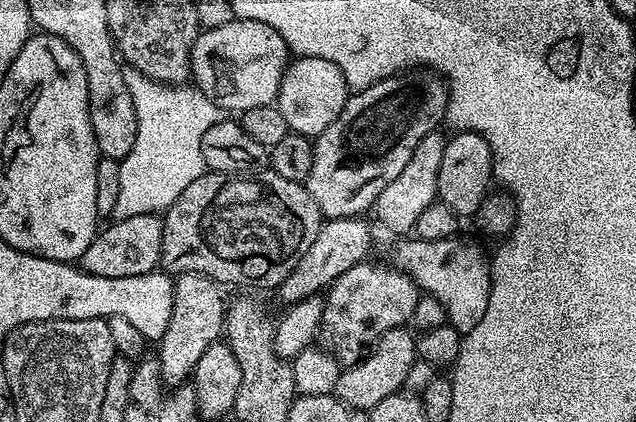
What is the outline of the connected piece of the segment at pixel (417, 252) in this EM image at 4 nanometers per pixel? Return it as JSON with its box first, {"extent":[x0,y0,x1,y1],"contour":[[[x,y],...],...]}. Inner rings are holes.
{"extent":[391,236,492,335],"contour":[[[412,236],[397,242],[400,243],[392,250],[391,265],[411,276],[424,294],[440,301],[442,308],[446,308],[449,326],[459,330],[461,335],[468,334],[470,328],[475,328],[478,320],[482,320],[486,304],[490,304],[492,267],[486,254],[484,258],[483,248],[467,242],[463,236],[442,240]]]}

